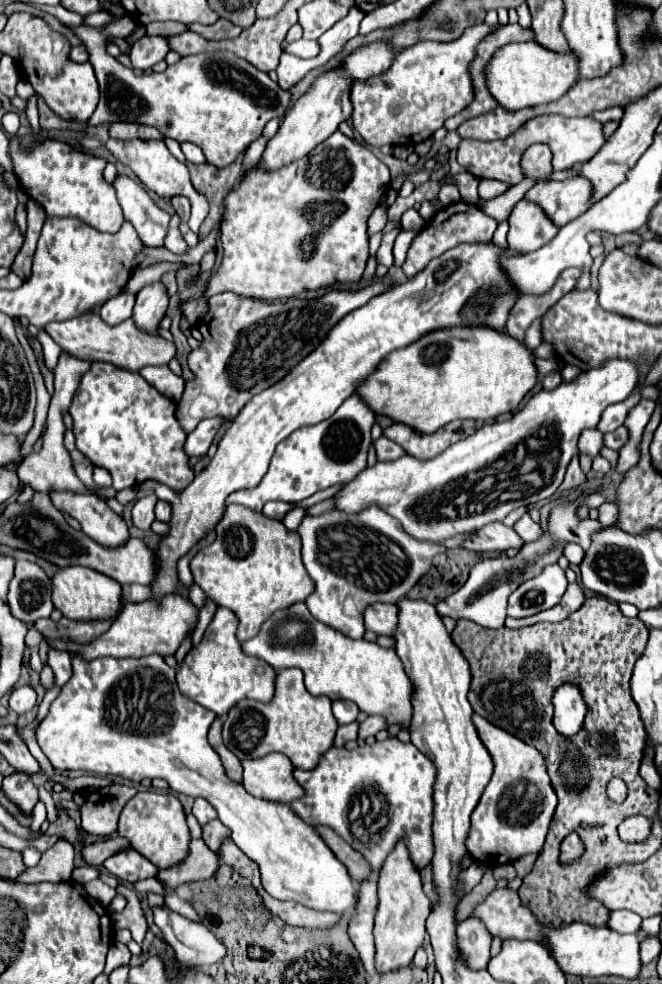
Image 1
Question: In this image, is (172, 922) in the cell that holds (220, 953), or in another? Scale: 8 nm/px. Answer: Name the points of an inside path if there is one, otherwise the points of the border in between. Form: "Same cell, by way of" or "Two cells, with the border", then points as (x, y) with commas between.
Same cell, by way of (196, 938)

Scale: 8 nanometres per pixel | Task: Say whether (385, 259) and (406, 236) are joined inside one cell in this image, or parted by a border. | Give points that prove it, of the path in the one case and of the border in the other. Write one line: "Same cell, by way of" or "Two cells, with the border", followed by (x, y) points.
Two cells, with the border (394, 264), (393, 246), (401, 230)

